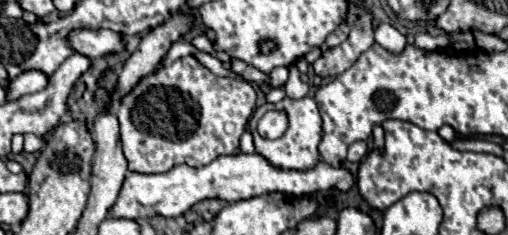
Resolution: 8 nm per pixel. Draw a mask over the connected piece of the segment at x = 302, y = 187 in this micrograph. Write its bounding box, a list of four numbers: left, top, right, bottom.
[112,154,354,218]

